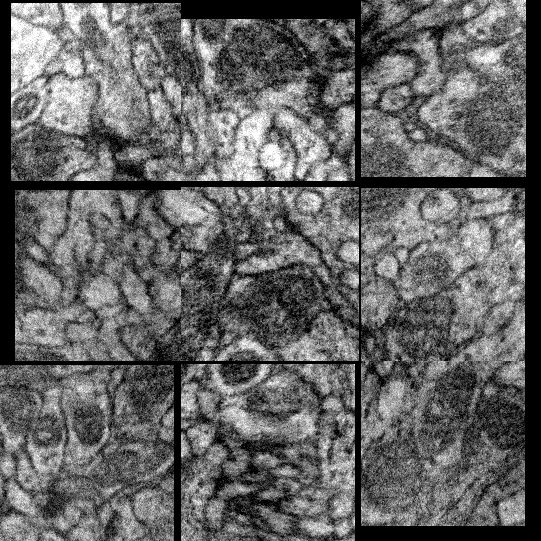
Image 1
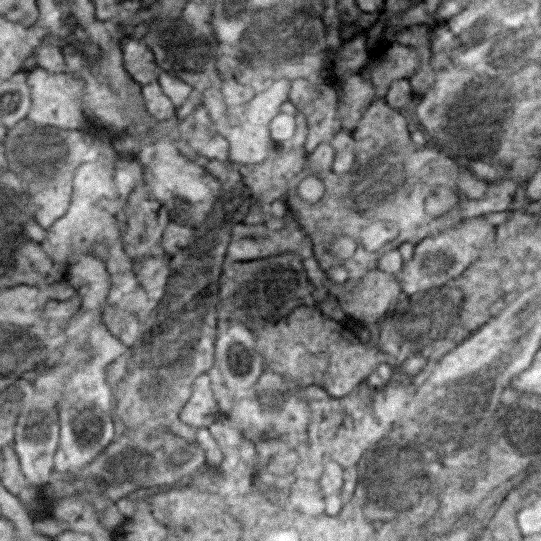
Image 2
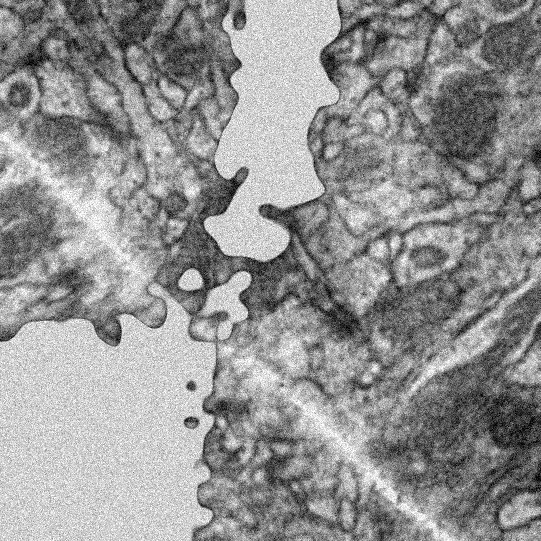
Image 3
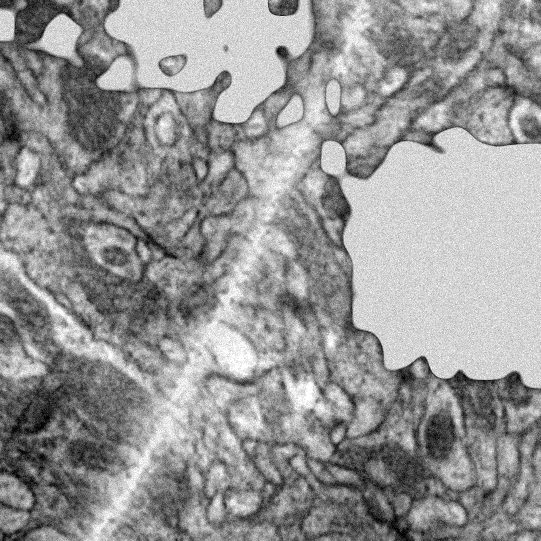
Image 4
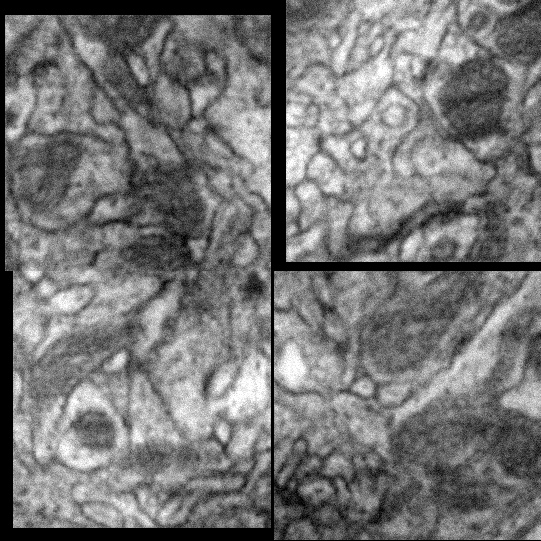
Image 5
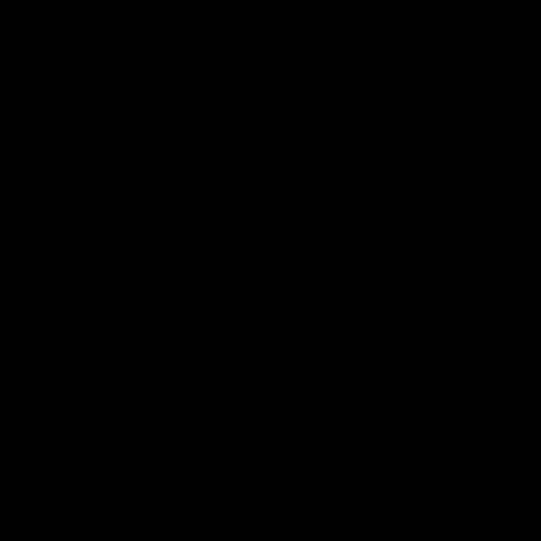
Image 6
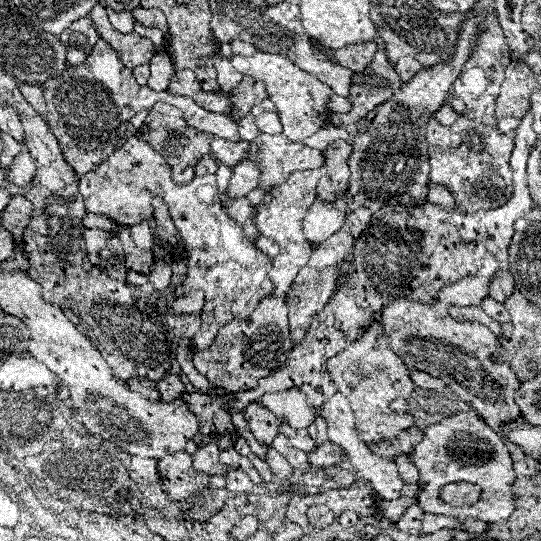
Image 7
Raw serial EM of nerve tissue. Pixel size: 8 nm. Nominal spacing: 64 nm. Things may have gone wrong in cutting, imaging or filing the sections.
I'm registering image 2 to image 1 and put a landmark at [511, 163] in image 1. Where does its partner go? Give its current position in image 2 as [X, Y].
[500, 171]

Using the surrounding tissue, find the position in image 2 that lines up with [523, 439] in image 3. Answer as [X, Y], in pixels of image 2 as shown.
[538, 446]

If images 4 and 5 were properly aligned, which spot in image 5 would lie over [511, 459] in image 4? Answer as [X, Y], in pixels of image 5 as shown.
[17, 439]

